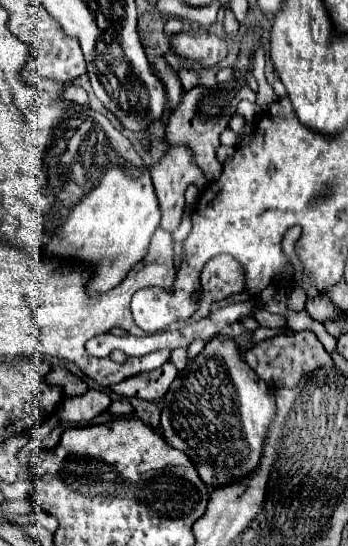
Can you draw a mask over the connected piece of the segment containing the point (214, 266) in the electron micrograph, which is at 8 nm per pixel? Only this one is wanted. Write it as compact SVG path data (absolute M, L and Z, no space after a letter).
M223 253L210 259L201 272L202 290L197 297L199 308L191 319L207 317L214 301L241 292L245 280L245 269L232 256Z

